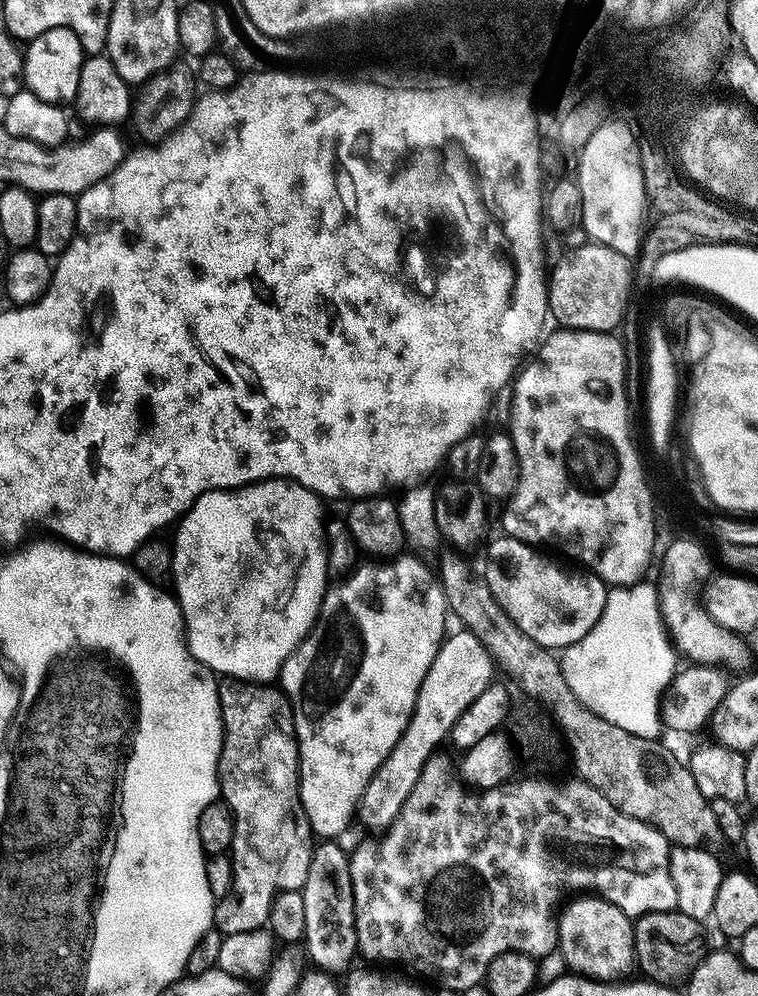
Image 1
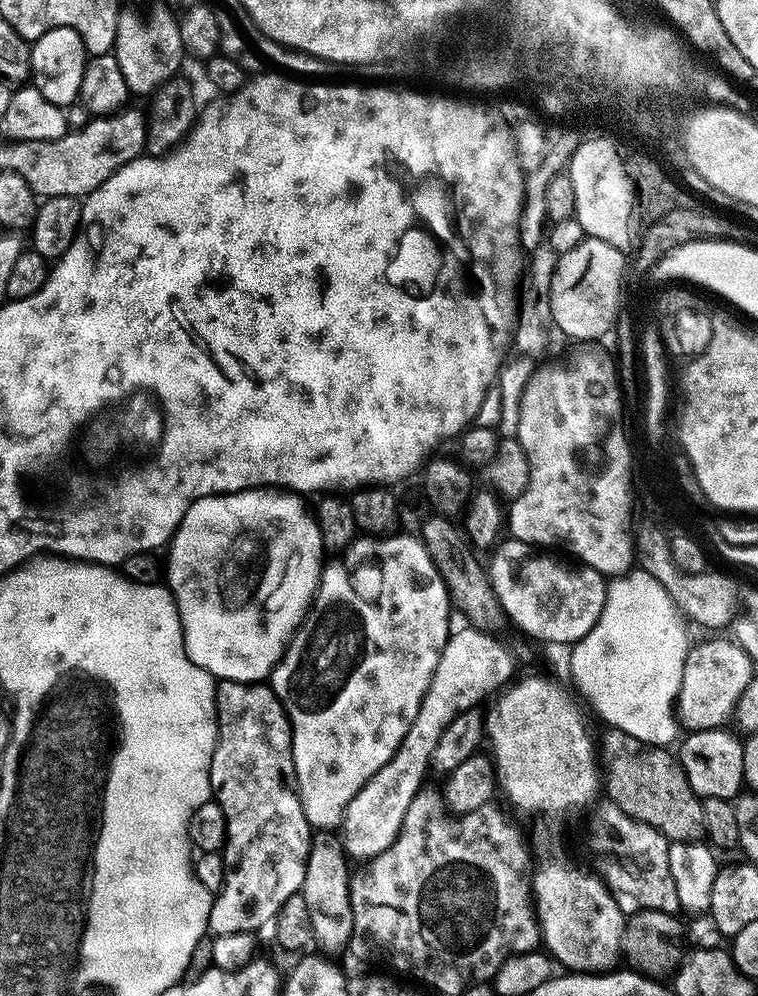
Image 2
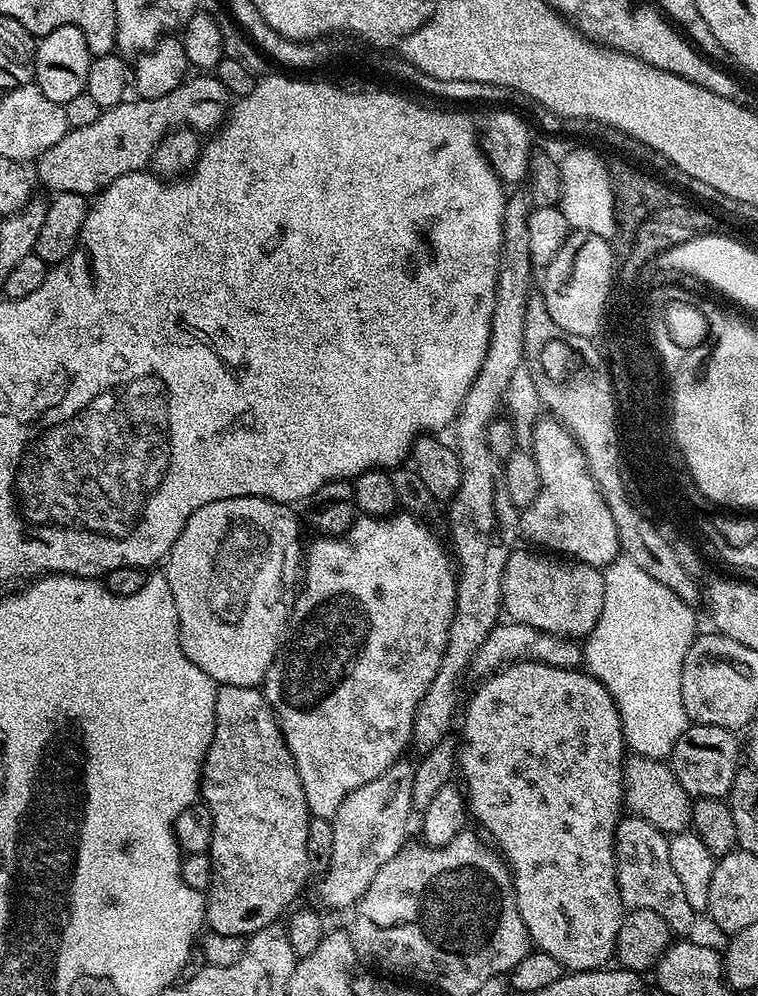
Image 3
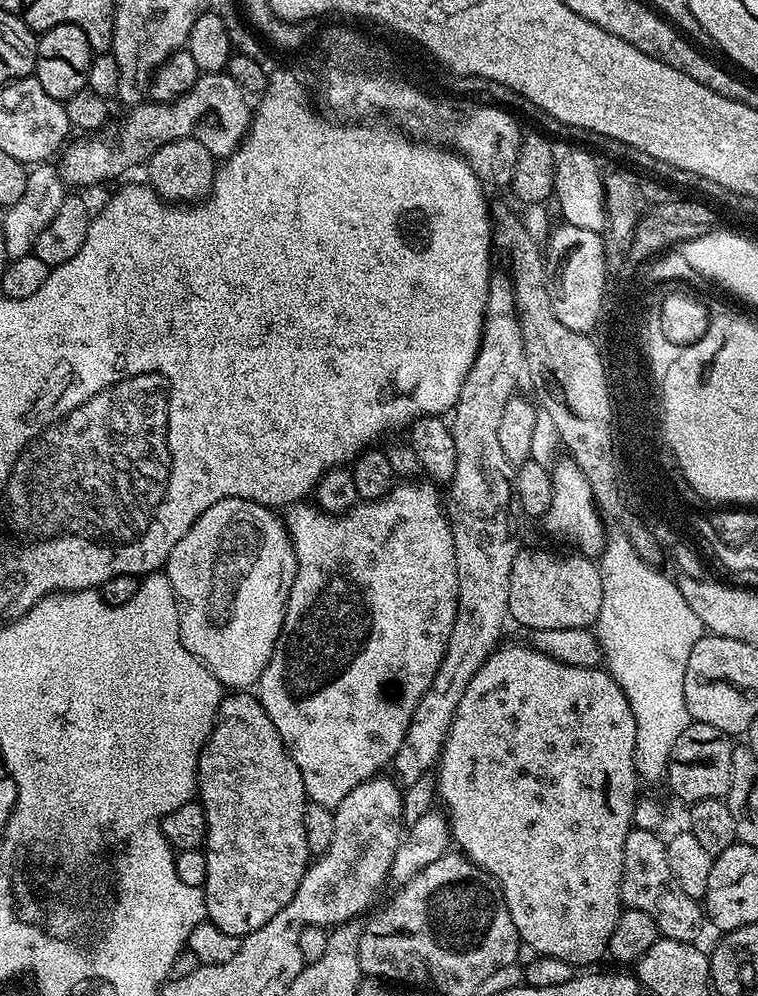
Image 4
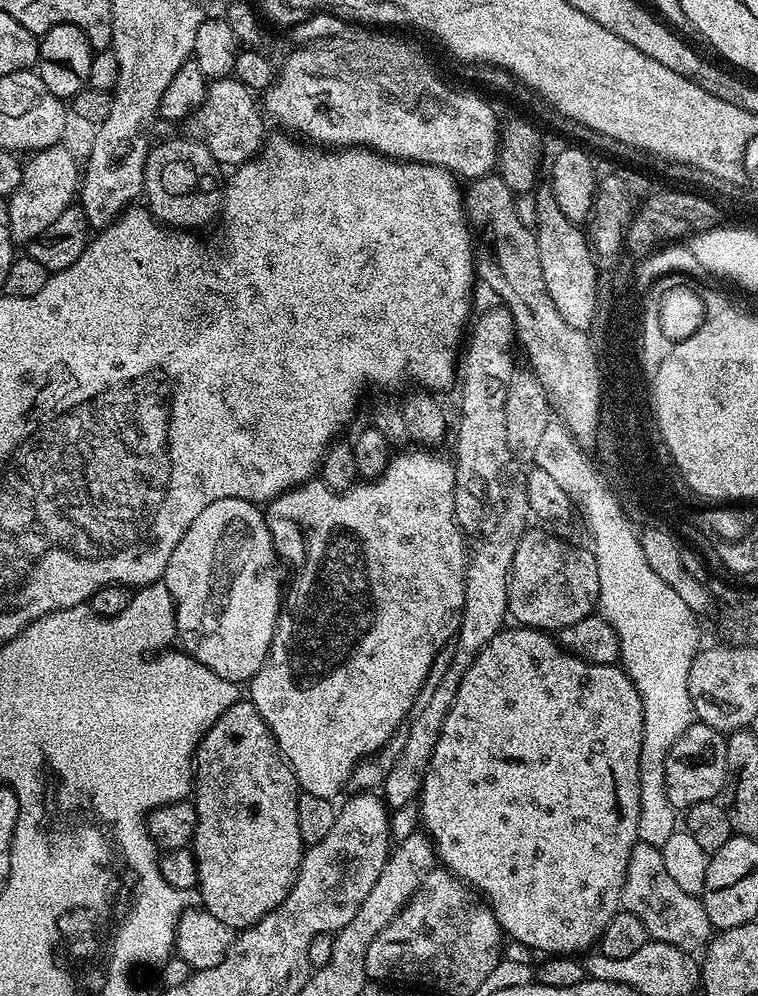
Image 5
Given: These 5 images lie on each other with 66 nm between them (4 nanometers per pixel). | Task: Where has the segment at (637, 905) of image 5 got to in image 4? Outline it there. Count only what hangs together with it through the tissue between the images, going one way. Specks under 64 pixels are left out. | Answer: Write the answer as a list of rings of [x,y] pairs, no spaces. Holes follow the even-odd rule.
[[[633,827],[624,847],[624,881],[620,883],[620,899],[627,907],[640,908],[656,923],[657,933],[665,940],[692,942],[702,920],[700,900],[690,898],[686,890],[673,886],[668,861],[668,845],[650,828]]]

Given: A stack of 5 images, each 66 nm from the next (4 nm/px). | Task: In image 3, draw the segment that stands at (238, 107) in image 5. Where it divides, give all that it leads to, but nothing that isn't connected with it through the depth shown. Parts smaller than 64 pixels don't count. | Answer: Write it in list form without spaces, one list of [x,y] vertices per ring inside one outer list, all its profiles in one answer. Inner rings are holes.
[[[212,74],[193,75],[180,84],[178,90],[170,90],[170,94],[157,100],[126,98],[118,106],[103,109],[100,117],[88,126],[69,127],[62,142],[54,142],[54,146],[36,157],[35,179],[39,183],[41,180],[52,194],[77,192],[91,197],[126,174],[145,171],[151,165],[152,155],[173,130],[189,124],[196,132],[215,133],[229,111],[228,90]]]

